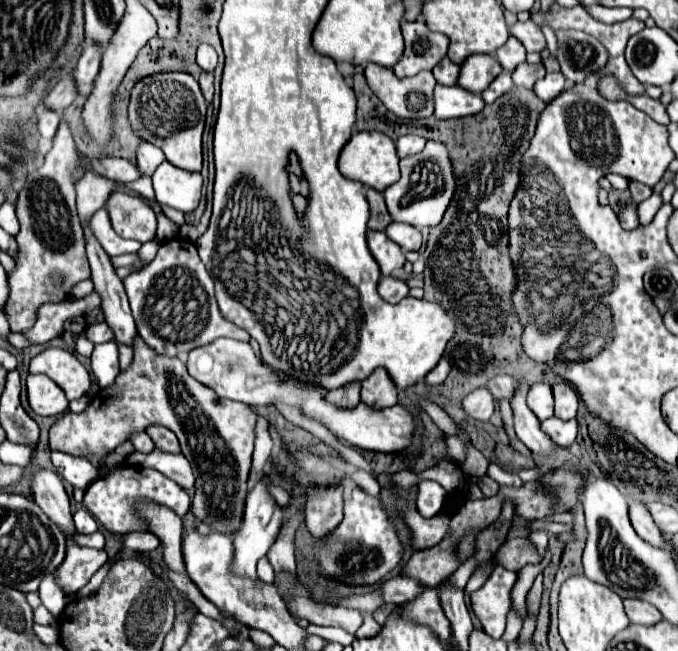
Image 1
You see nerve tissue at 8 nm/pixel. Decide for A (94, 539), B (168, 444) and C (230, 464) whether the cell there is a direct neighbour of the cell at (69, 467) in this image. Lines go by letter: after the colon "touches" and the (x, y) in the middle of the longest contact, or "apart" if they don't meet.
A: apart
B: apart
C: touches (75, 455)

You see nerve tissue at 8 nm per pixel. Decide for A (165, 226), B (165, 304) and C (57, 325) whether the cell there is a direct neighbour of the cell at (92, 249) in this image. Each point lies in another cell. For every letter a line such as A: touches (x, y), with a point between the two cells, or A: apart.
A: apart
B: touches (129, 306)
C: touches (100, 296)

